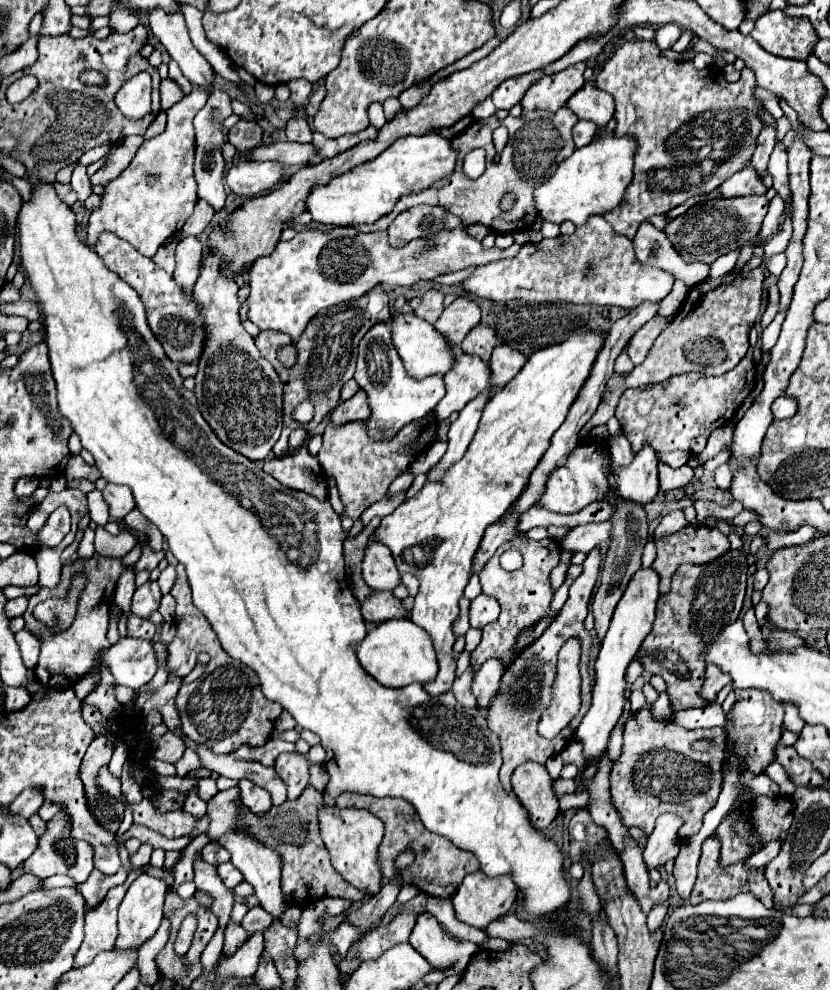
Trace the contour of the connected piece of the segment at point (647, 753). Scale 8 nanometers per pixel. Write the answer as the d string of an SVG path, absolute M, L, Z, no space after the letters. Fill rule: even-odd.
M644 704L642 710L638 710L624 726L624 746L622 756L612 766L612 782L610 782L610 796L614 808L620 812L620 818L624 820L624 826L636 826L644 828L648 834L654 828L654 822L660 814L672 812L684 820L680 828L680 838L694 836L696 830L702 828L704 814L716 804L718 794L722 790L722 778L724 778L724 728L702 728L702 730L686 730L678 728L672 722L658 722L650 716L650 704ZM704 736L710 736L714 740L712 748L704 754L690 750L690 744L694 740L700 740Z

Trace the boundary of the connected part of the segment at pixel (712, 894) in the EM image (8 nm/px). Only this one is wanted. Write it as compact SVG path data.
M714 836L706 838L702 844L698 878L696 878L694 890L690 894L690 902L700 904L700 900L728 900L728 898L738 896L738 894L754 894L766 908L772 908L772 890L762 876L764 868L746 868L744 862L732 864L728 868L720 868L718 866L718 852L720 852L720 842Z

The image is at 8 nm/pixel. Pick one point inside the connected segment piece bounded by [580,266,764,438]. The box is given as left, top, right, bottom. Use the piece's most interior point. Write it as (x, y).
(709, 334)

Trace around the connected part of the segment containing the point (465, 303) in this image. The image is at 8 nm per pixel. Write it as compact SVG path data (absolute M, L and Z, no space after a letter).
M458 296L438 318L434 324L436 330L440 330L452 346L460 346L460 342L466 338L466 334L480 322L480 308L474 300L468 296Z

